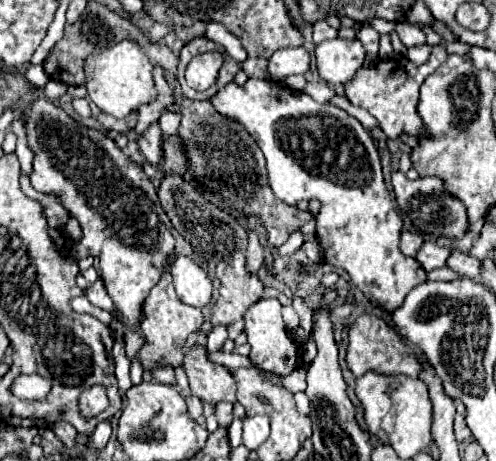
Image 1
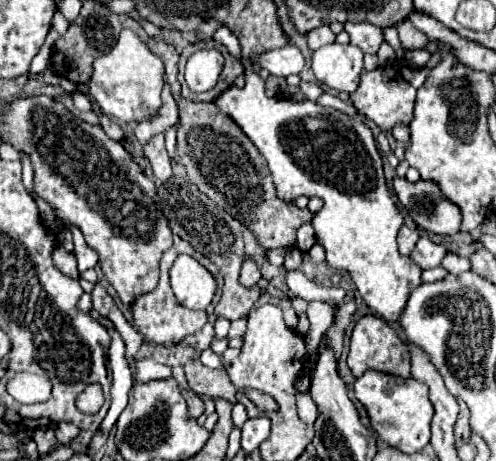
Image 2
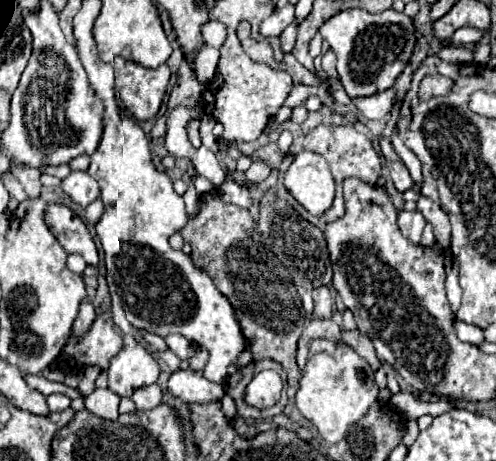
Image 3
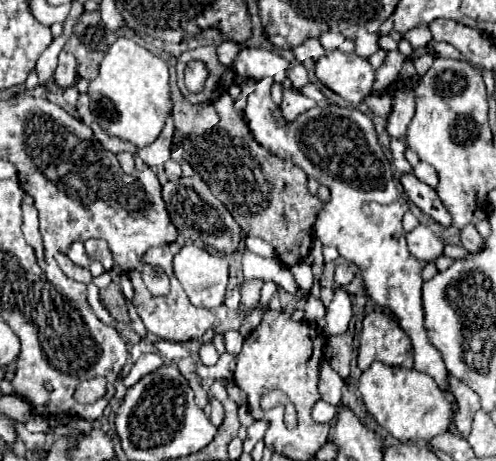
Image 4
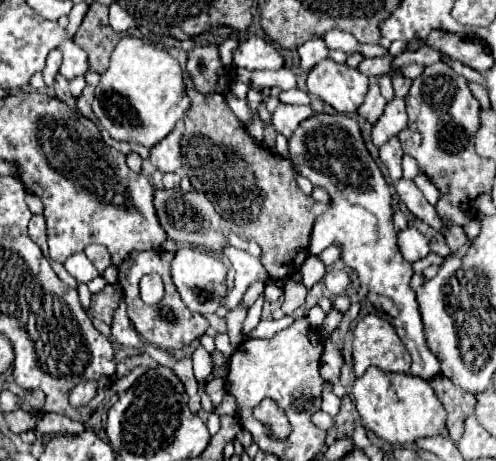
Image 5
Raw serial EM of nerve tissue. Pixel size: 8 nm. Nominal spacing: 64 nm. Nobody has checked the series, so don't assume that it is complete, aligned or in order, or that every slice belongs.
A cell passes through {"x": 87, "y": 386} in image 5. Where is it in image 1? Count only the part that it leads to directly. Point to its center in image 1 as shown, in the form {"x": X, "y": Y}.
{"x": 95, "y": 400}

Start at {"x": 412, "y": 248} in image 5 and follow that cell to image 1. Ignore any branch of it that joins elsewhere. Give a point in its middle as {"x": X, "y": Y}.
{"x": 432, "y": 257}

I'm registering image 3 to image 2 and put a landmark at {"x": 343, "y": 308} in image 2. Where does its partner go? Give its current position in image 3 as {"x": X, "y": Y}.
{"x": 166, "y": 132}

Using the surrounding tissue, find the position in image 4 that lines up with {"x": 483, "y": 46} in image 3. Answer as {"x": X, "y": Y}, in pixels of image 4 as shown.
{"x": 52, "y": 440}

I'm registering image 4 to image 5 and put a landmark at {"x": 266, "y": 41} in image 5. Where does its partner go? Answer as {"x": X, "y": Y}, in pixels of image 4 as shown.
{"x": 259, "y": 46}

